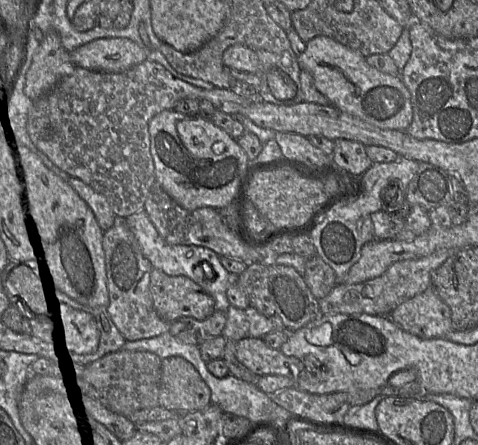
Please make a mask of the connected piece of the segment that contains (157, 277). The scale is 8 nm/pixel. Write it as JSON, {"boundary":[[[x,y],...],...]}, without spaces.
{"boundary":[[[153,269],[150,294],[158,315],[166,322],[191,318],[204,321],[216,311],[214,298],[186,276],[169,276]]]}

